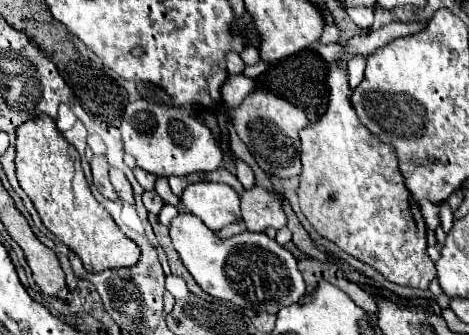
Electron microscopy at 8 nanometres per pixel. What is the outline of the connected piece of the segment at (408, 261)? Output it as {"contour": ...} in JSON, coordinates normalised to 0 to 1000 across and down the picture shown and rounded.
{"contour":[[[721,188],[699,206],[699,266],[704,313],[682,361],[665,379],[640,391],[640,463],[644,463],[644,522],[640,522],[640,624],[661,660],[661,672],[699,719],[712,719],[725,743],[755,761],[759,773],[806,803],[827,839],[849,851],[874,851],[891,863],[913,863],[930,803],[908,755],[908,678],[896,642],[896,618],[874,594],[874,570],[861,558],[861,534],[849,504],[849,475],[823,427],[806,427],[797,403],[763,361],[755,319],[742,296],[742,230],[721,200]]]}

